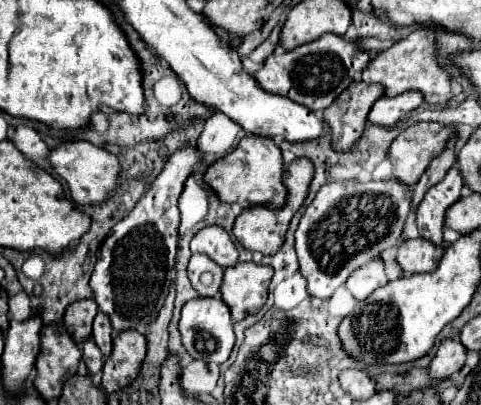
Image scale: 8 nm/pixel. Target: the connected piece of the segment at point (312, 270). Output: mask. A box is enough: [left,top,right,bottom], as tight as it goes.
[295,180,411,300]

